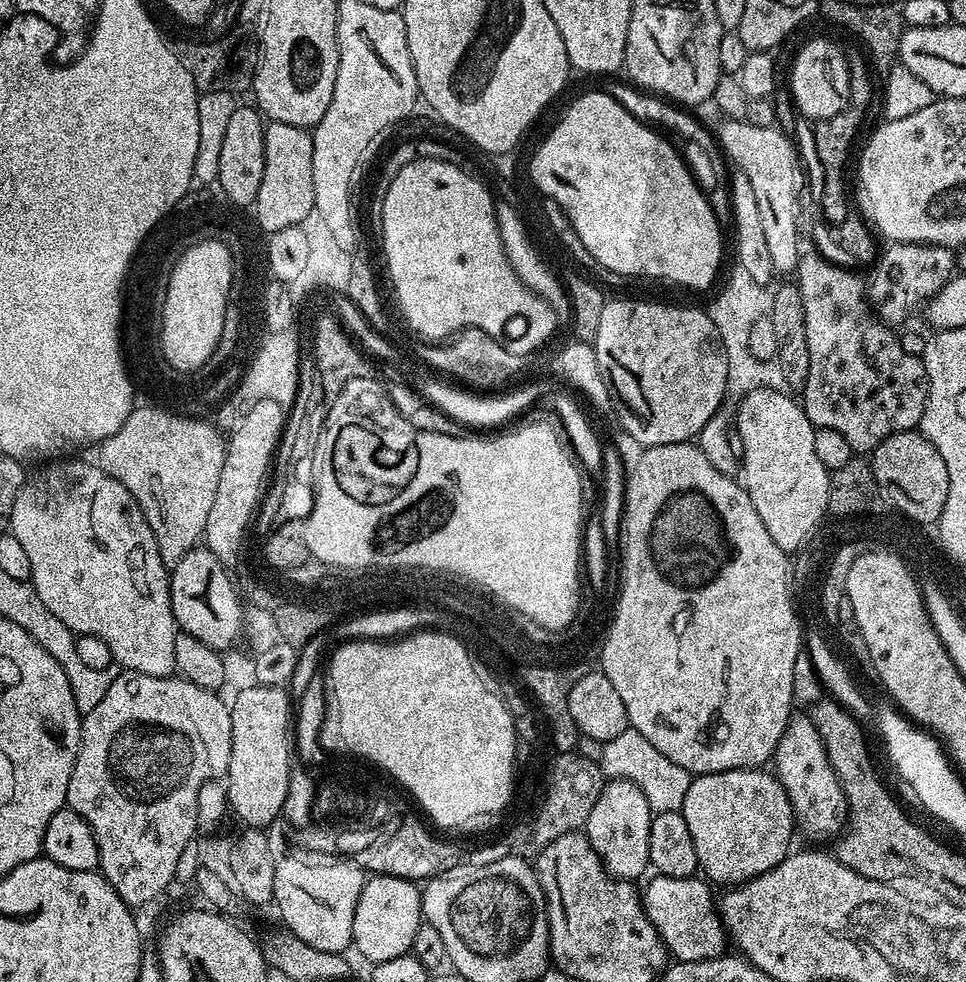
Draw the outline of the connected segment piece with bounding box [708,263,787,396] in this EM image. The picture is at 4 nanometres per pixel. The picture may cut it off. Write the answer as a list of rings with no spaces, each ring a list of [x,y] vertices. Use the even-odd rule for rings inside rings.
[[[735,263],[732,270],[718,296],[715,298],[712,306],[708,308],[708,313],[711,321],[714,322],[716,333],[719,334],[720,342],[724,347],[727,360],[727,386],[728,392],[734,396],[741,396],[750,390],[768,388],[785,391],[787,389],[786,382],[782,376],[782,372],[775,361],[766,361],[756,359],[748,348],[750,327],[764,316],[769,317],[771,307],[773,306],[773,293],[761,284],[754,281],[754,278],[743,269],[740,264]]]

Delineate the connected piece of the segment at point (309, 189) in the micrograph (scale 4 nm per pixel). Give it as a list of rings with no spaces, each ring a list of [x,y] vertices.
[[[273,120],[264,126],[264,165],[262,166],[262,186],[258,186],[260,204],[259,218],[264,228],[271,232],[283,230],[286,227],[303,225],[307,216],[313,215],[314,202],[314,142],[312,133],[307,128],[290,126],[286,122]]]

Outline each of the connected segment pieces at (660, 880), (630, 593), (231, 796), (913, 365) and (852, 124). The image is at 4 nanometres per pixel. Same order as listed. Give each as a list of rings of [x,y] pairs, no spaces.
[[[656,874],[653,877],[642,888],[644,913],[658,930],[660,941],[668,949],[671,959],[676,962],[698,962],[725,955],[727,948],[724,947],[729,947],[730,940],[720,921],[717,901],[714,896],[712,900],[712,892],[707,888],[709,885],[703,879],[691,876],[670,878]]]
[[[695,443],[660,444],[657,448],[644,448],[641,453],[626,476],[624,515],[620,522],[619,563],[622,571],[615,601],[616,617],[613,620],[611,617],[604,648],[598,657],[599,667],[604,676],[610,678],[614,690],[618,690],[618,698],[622,698],[622,706],[626,706],[630,727],[638,730],[638,734],[648,739],[659,752],[666,754],[670,762],[678,762],[682,770],[705,776],[739,768],[759,769],[775,757],[778,738],[782,738],[788,719],[794,715],[792,687],[796,684],[796,659],[800,652],[802,656],[802,642],[800,646],[798,608],[792,605],[792,592],[788,589],[789,553],[783,552],[774,538],[770,538],[746,489],[733,477],[714,470],[706,454],[702,454]]]
[[[253,683],[251,687],[242,689],[237,694],[236,701],[231,701],[230,704],[230,711],[232,713],[232,745],[230,746],[230,766],[228,767],[226,783],[228,786],[228,803],[234,816],[236,812],[237,818],[241,820],[241,825],[264,830],[281,815],[283,803],[287,800],[287,786],[294,769],[294,748],[290,743],[290,706],[288,710],[288,696],[284,693],[287,691],[283,687],[275,688],[274,686],[266,686],[265,684],[258,683]]]
[[[815,250],[805,251],[801,255],[800,261],[796,264],[794,273],[794,283],[797,290],[801,294],[802,309],[805,314],[806,341],[810,350],[810,372],[806,377],[806,382],[802,389],[802,407],[806,418],[810,418],[813,428],[825,428],[826,430],[838,430],[838,434],[842,434],[842,438],[846,438],[846,442],[850,442],[853,453],[868,454],[872,449],[880,445],[886,438],[890,438],[890,434],[898,434],[899,432],[911,432],[919,425],[924,407],[928,401],[928,375],[924,369],[924,361],[919,355],[916,356],[912,352],[907,352],[900,345],[900,340],[895,336],[893,329],[889,325],[881,322],[875,315],[870,314],[870,305],[866,299],[866,284],[862,279],[859,280],[857,273],[851,268],[843,268],[841,264],[831,264],[827,258],[821,256]]]
[[[859,47],[843,49],[844,59],[848,61],[848,101],[838,114],[819,121],[812,132],[812,144],[816,147],[816,160],[820,163],[820,172],[824,175],[824,189],[820,192],[820,204],[824,219],[833,226],[839,226],[849,219],[848,188],[844,185],[844,171],[848,168],[848,155],[852,152],[852,143],[860,132],[860,123],[868,112],[868,103],[872,100],[872,84],[868,81],[869,65],[866,56]]]

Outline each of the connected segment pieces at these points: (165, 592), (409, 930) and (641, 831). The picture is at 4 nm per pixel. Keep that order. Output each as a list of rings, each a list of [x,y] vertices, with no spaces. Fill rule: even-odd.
[[[80,458],[58,460],[41,467],[44,469],[36,474],[31,473],[27,475],[15,498],[9,527],[10,535],[18,538],[18,542],[22,542],[26,555],[30,557],[30,570],[32,571],[30,583],[36,588],[38,598],[42,598],[42,602],[46,602],[46,607],[50,610],[50,614],[55,614],[57,618],[62,618],[62,622],[66,622],[66,626],[71,632],[82,636],[102,638],[102,642],[106,642],[106,646],[110,646],[110,654],[113,661],[121,669],[150,674],[151,676],[173,675],[176,666],[174,662],[174,642],[178,635],[178,629],[174,618],[174,610],[172,609],[170,586],[168,585],[170,570],[162,562],[162,554],[158,554],[158,542],[154,538],[154,534],[151,532],[151,528],[146,522],[146,518],[138,503],[135,502],[135,499],[126,490],[125,486],[94,466],[93,468],[88,466],[84,470],[83,462],[76,459]]]
[[[369,875],[358,898],[358,910],[354,914],[352,943],[373,965],[390,958],[411,953],[414,934],[422,923],[422,892],[411,880],[402,877]]]
[[[608,780],[598,794],[598,802],[594,802],[594,810],[590,810],[590,818],[585,822],[582,831],[600,861],[616,879],[636,882],[644,871],[649,871],[650,822],[653,815],[651,806],[646,802],[646,794],[642,794],[642,790],[638,790],[638,786],[634,786],[634,782],[629,780]]]

